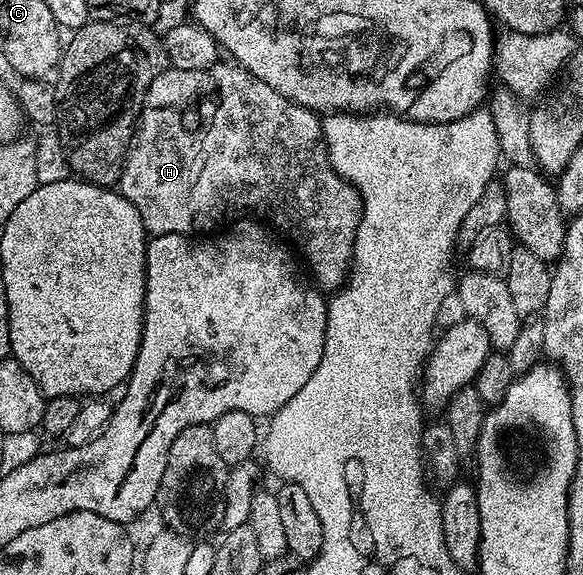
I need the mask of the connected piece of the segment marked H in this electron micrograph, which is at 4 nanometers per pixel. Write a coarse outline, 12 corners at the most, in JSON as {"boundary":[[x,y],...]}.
{"boundary":[[167,67],[120,191],[147,233],[257,218],[345,285],[362,197],[319,113]]}

